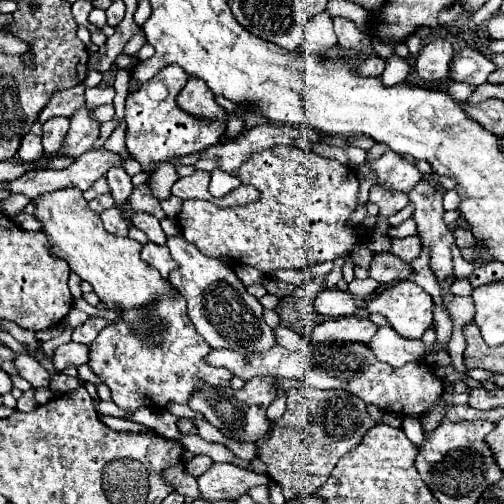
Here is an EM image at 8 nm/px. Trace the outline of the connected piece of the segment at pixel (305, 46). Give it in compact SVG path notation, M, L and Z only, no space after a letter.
M322 12L308 22L306 38L302 42L302 52L306 54L324 54L336 46L336 34L332 28L332 18Z

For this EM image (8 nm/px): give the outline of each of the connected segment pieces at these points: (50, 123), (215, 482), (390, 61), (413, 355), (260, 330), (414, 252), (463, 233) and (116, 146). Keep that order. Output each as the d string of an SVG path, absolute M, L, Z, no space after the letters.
M54 116L50 120L46 120L46 124L42 125L42 145L45 153L54 156L62 150L62 144L64 144L64 138L68 134L68 118L62 118L62 116Z
M214 462L196 480L198 480L198 488L206 502L238 500L250 488L268 484L266 474L257 474L244 468L238 468L236 464L230 464L230 462L222 462L222 464Z
M390 54L384 62L386 62L386 68L384 68L382 76L380 76L384 84L390 84L390 82L400 84L400 82L406 80L408 70L410 70L406 58L402 58L402 56L398 56L398 54Z
M378 326L376 336L368 342L368 348L374 352L374 356L390 364L392 368L400 368L408 362L416 362L418 358L424 358L426 354L432 352L434 346L422 344L422 340L404 340L402 336L396 336L392 328L388 326Z
M182 236L168 238L166 246L170 248L172 258L180 264L172 276L172 286L186 298L188 302L188 316L192 318L198 334L214 348L228 348L240 352L244 356L260 354L272 346L276 346L274 330L264 322L262 304L250 296L240 282L240 278L232 272L232 266L218 260L204 256L194 244L188 244Z
M410 236L410 238L404 238L404 240L398 240L398 238L392 238L392 246L390 246L390 252L394 256L398 256L400 260L404 262L412 262L414 258L418 258L420 254L420 238L418 236Z
M458 228L454 230L454 238L456 238L456 246L458 248L468 248L468 246L478 246L477 240L474 240L474 234L468 228Z
M122 122L114 132L112 132L112 136L104 142L104 148L106 150L112 150L112 152L120 152L120 154L126 154L128 150L126 150L126 124Z

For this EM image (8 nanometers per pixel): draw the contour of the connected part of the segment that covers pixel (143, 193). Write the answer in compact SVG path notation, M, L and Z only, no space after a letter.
M148 182L142 184L142 186L138 186L138 188L134 188L134 192L132 192L130 200L126 204L126 210L132 215L136 212L148 212L151 214L158 212L156 216L158 216L158 220L160 221L167 218L165 212L160 212L162 210L160 202L154 198L152 190L148 188Z

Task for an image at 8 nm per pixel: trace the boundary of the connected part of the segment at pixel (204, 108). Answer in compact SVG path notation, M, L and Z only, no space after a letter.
M188 78L186 86L178 94L178 106L184 108L184 112L194 114L198 118L208 120L228 120L222 106L216 104L215 95L209 88L204 88L202 80Z

